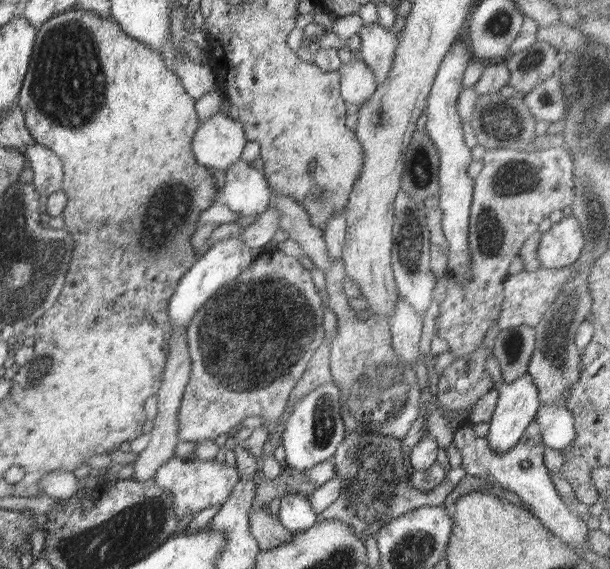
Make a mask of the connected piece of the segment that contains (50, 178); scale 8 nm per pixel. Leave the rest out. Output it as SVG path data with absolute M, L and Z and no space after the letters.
M34 143L26 145L28 164L33 172L32 182L40 194L54 194L62 188L63 162L54 151Z

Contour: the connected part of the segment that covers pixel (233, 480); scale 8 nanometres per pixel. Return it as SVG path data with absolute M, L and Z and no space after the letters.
M175 455L167 460L153 476L153 480L158 488L164 492L172 492L172 510L178 518L188 514L196 515L211 506L223 505L232 492L234 486L242 478L238 474L238 469L234 463L225 463L221 458L214 460L183 460Z

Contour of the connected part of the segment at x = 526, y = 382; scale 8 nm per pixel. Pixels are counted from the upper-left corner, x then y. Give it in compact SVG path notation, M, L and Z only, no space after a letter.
M528 373L520 376L514 382L506 383L503 381L496 383L494 388L499 393L499 398L485 438L494 452L508 452L522 438L530 422L535 420L536 414L541 408L539 392L533 378Z

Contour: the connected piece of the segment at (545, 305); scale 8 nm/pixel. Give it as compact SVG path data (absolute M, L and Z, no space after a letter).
M575 263L562 269L540 269L535 272L522 271L515 276L510 275L503 283L503 302L497 318L498 322L494 325L498 325L501 330L520 326L535 328L542 317L548 313L549 308L553 306L562 286L575 272L573 266L575 266Z

